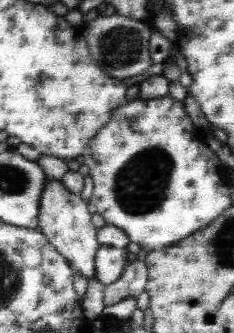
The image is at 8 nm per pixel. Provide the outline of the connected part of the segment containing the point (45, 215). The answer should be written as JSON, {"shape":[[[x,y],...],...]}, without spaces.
{"shape":[[[46,180],[42,188],[39,201],[39,230],[48,238],[48,241],[68,260],[68,264],[79,275],[86,279],[95,278],[95,253],[97,252],[97,228],[92,224],[91,214],[86,202],[80,194],[73,194],[66,190],[61,180]]]}

